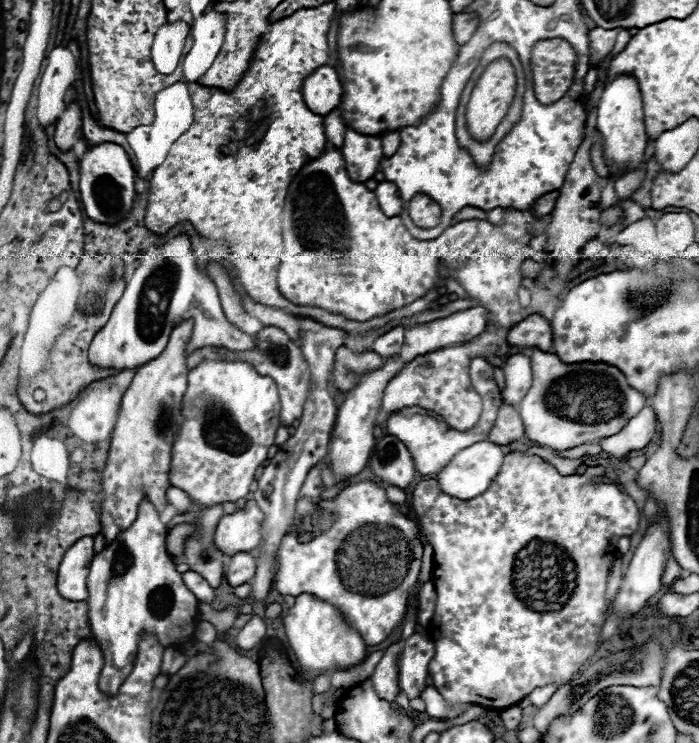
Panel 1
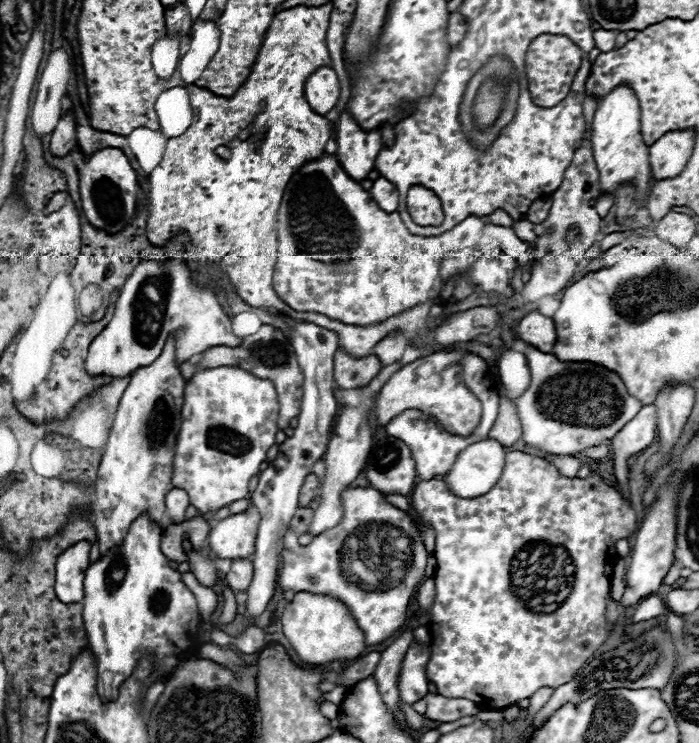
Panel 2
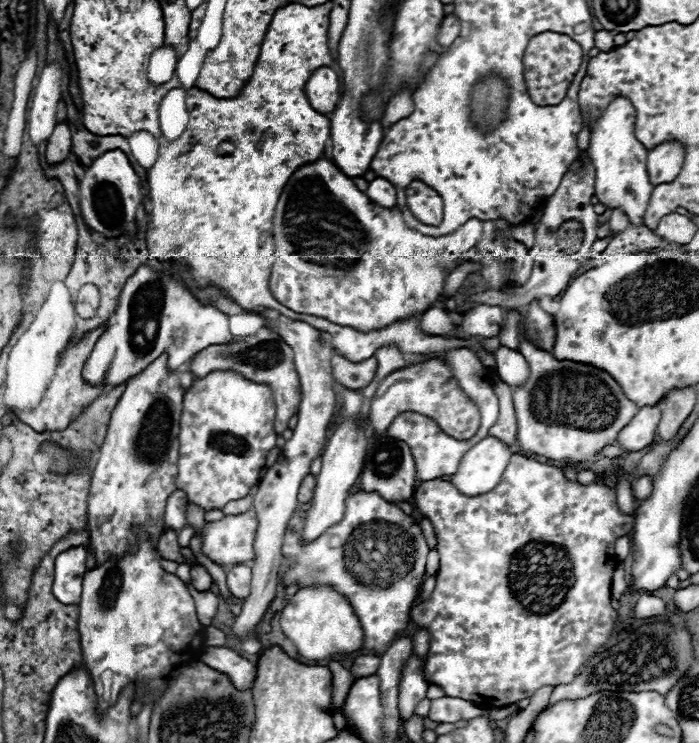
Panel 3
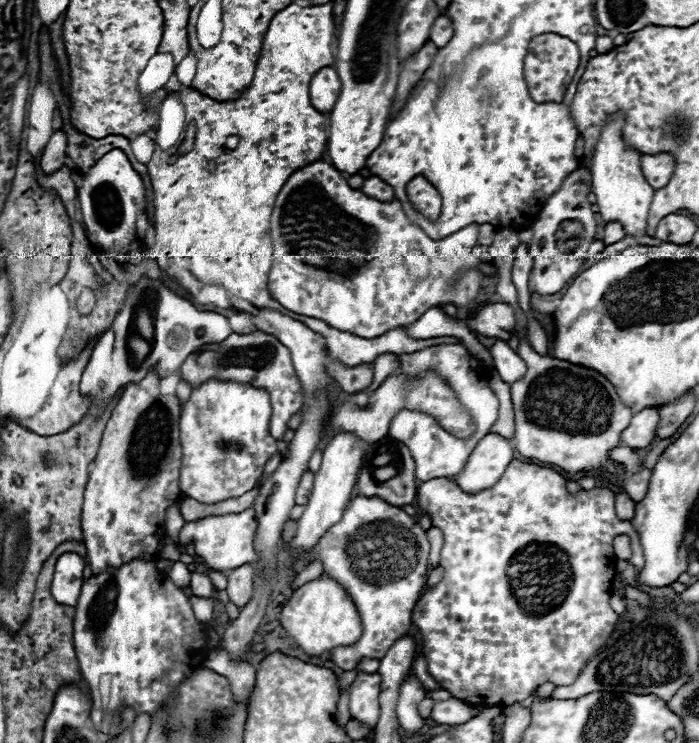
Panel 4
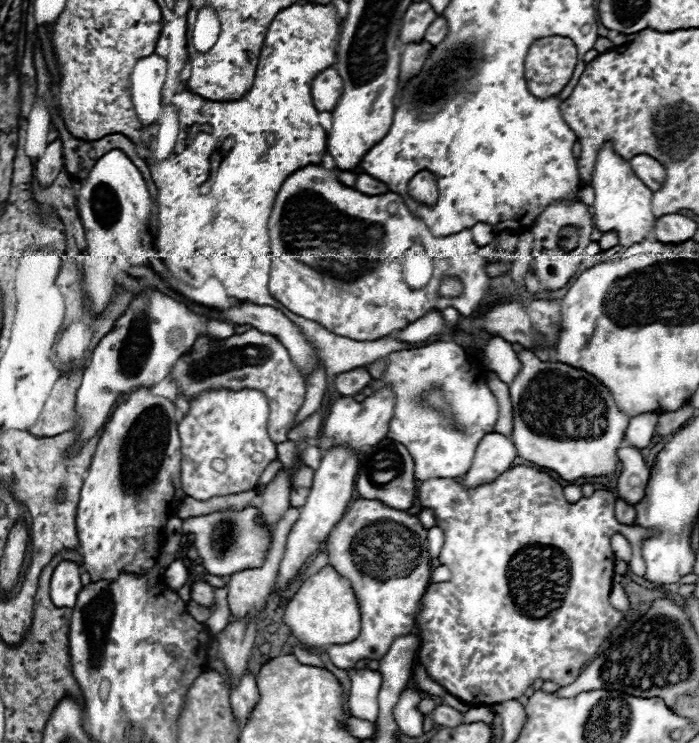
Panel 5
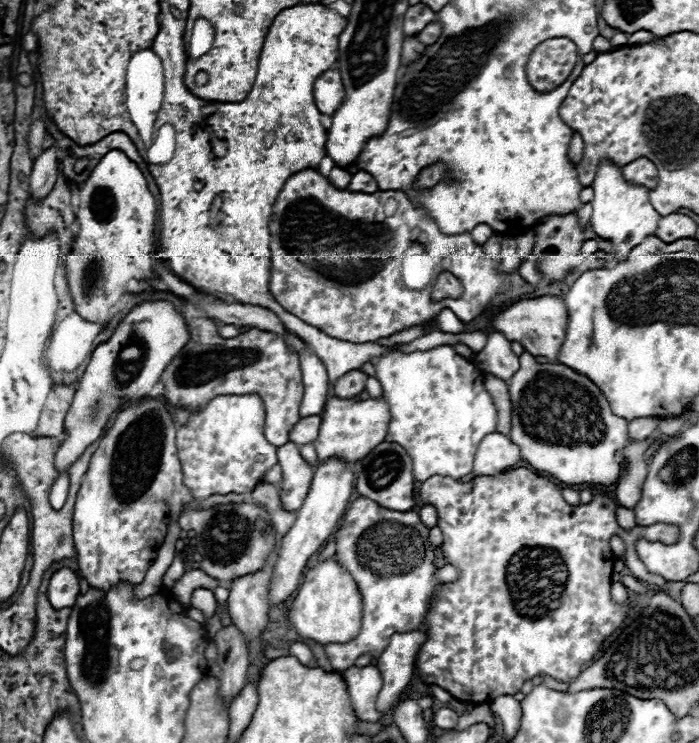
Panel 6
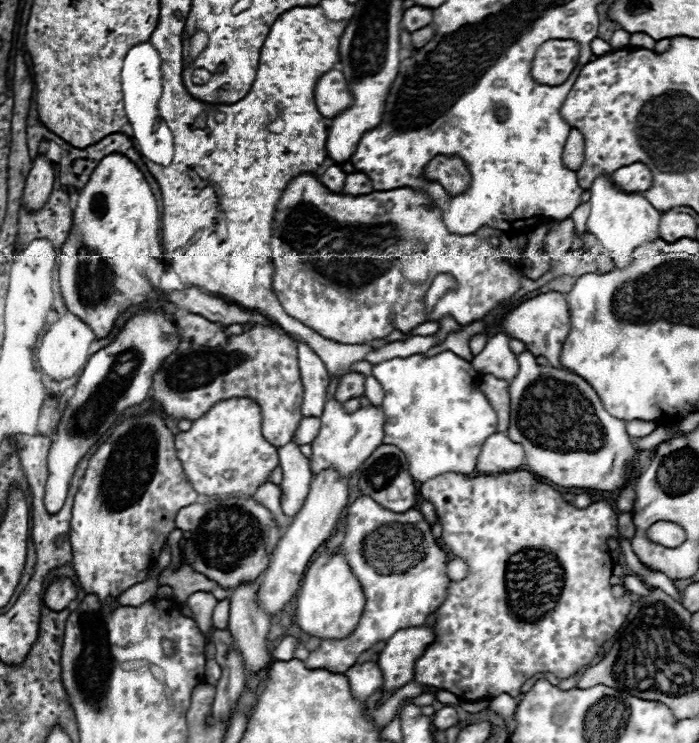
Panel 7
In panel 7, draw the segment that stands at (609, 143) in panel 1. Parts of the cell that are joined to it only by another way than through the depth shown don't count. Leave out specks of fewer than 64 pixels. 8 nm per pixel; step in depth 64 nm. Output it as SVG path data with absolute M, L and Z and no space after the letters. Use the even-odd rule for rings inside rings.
M598 176L592 184L592 196L590 196L590 216L586 222L586 230L594 234L600 244L606 248L606 252L614 258L616 268L626 268L630 262L630 256L634 248L638 248L644 242L652 242L658 236L658 222L660 212L644 198L642 192L624 192L614 186L612 176Z

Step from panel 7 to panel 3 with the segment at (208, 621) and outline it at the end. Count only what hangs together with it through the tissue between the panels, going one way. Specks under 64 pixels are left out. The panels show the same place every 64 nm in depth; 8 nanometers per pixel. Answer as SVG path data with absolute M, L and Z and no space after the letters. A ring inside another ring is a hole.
M192 564L192 572L190 574L192 574L192 584L196 586L196 590L204 592L204 590L212 588L214 580L212 580L212 576L208 574L208 570L202 564Z

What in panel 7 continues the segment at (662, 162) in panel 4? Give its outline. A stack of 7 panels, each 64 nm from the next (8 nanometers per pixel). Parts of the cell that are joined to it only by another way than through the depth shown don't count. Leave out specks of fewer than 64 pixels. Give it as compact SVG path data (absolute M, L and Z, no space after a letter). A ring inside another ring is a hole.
M634 162L630 166L622 166L612 174L612 180L624 192L644 192L652 186L652 172L646 164Z

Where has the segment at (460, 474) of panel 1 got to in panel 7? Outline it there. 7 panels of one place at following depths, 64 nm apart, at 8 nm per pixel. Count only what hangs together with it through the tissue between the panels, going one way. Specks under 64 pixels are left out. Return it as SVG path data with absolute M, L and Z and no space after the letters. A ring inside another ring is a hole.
M494 432L488 436L480 448L476 460L476 472L480 474L502 474L518 470L524 464L524 450L520 444L512 442L504 432Z

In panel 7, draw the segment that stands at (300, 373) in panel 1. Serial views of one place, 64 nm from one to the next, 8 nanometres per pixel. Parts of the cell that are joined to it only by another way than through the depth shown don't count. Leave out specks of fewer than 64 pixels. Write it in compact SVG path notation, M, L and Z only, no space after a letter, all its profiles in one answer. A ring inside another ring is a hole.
M194 314L176 318L182 342L178 350L166 358L160 372L154 374L152 390L154 402L172 418L196 420L204 416L218 400L234 396L252 398L262 410L262 434L274 446L284 446L292 440L292 434L302 420L302 380L298 368L296 342L288 334L280 334L274 328L256 324L252 330L226 336L216 322L208 322L206 328L196 324Z

